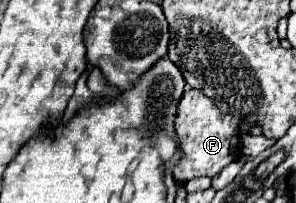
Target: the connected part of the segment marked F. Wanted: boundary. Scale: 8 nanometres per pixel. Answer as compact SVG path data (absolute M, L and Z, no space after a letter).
M187 90L179 102L179 112L177 112L177 142L183 150L183 158L179 160L179 164L173 168L173 176L177 182L185 184L197 176L209 176L213 178L221 168L225 168L229 162L237 160L241 156L241 138L239 138L239 120L235 120L229 114L221 114L221 110L205 96L201 94L201 90Z

